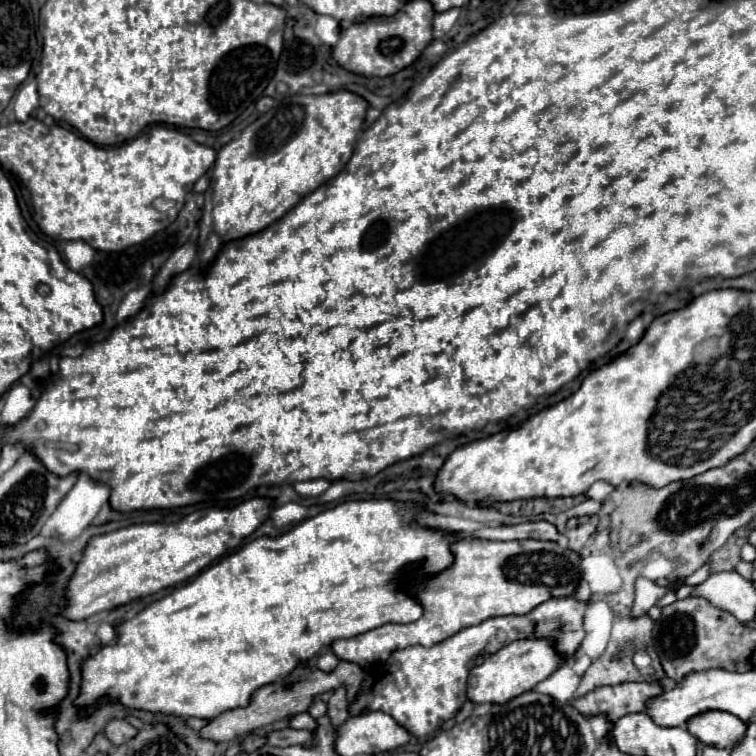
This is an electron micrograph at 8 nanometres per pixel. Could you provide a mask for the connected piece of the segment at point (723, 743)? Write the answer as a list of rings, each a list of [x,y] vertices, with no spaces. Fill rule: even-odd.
[[[704,711],[688,719],[688,733],[692,733],[698,741],[726,749],[738,745],[742,727],[746,727],[744,721],[726,711]]]

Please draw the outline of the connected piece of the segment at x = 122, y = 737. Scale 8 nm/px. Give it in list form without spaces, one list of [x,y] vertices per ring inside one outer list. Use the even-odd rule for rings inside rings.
[[[114,719],[114,721],[110,721],[110,723],[106,725],[104,735],[106,735],[112,743],[122,745],[122,743],[130,741],[132,737],[136,737],[136,735],[138,735],[138,729],[134,729],[134,727],[132,727],[128,721],[124,721],[124,719]]]

